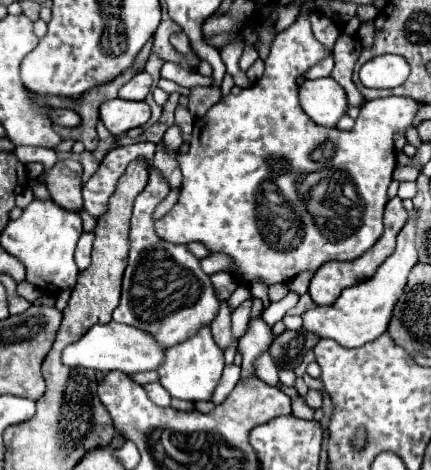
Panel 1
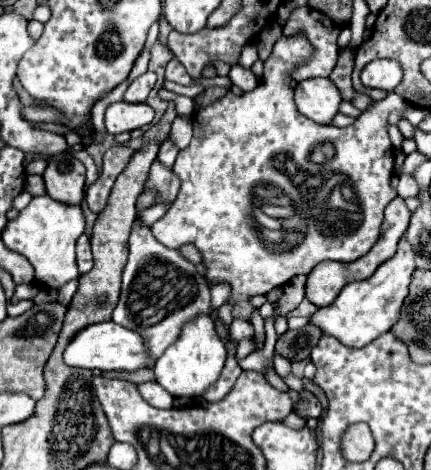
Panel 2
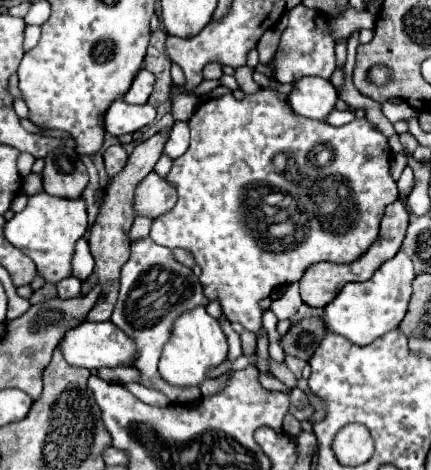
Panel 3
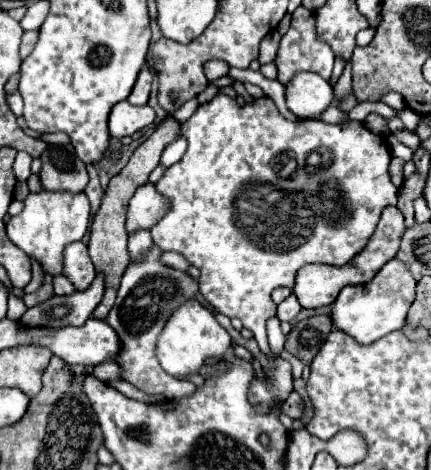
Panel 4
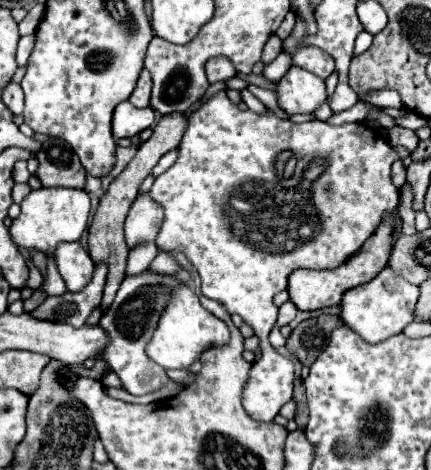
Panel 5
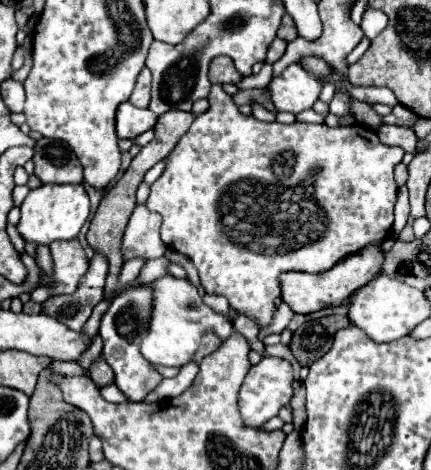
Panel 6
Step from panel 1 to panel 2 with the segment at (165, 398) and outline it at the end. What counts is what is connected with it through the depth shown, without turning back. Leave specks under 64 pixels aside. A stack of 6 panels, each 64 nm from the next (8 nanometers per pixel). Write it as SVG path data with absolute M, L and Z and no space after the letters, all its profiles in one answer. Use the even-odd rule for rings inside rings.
M144 382L136 386L138 392L144 396L144 400L154 408L170 408L174 398L156 382Z

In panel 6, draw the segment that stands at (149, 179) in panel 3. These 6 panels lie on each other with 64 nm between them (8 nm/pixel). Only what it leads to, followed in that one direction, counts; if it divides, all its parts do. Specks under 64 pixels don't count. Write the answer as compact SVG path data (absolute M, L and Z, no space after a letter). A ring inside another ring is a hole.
M136 206L122 238L122 258L152 260L166 254L166 246L160 240L160 216L146 206Z

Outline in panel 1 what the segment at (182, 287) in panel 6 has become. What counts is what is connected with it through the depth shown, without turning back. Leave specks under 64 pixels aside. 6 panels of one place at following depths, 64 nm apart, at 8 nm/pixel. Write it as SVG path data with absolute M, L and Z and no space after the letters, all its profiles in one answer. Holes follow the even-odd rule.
M202 326L196 334L166 350L164 362L158 366L158 374L160 374L160 384L168 390L172 398L198 402L198 400L210 400L222 376L222 368L224 368L224 354L214 342L210 326Z

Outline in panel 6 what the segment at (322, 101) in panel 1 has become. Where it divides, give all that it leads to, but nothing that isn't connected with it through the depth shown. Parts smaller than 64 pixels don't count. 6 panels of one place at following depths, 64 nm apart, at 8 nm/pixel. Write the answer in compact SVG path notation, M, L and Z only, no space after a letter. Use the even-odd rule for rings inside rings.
M290 64L282 74L274 76L266 88L278 110L298 114L312 108L320 96L322 82L300 64Z

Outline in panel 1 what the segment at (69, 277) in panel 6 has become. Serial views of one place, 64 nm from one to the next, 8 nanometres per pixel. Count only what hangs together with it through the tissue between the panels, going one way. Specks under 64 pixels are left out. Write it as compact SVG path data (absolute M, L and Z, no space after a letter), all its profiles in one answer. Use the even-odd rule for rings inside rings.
M84 232L78 240L78 246L76 246L76 264L80 270L86 270L90 266L90 252L92 252L92 240L94 240L94 234L90 232Z

